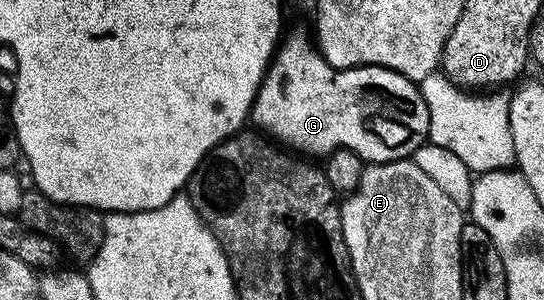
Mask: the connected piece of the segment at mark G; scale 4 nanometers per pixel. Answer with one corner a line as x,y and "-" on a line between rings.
297,31
280,42
270,65
261,79
253,99
250,120
267,129
283,142
303,151
302,154
323,157
339,148
351,149
366,164
390,163
412,158
414,152
428,142
430,114
420,86
402,74
383,66
335,68
321,56
312,40

